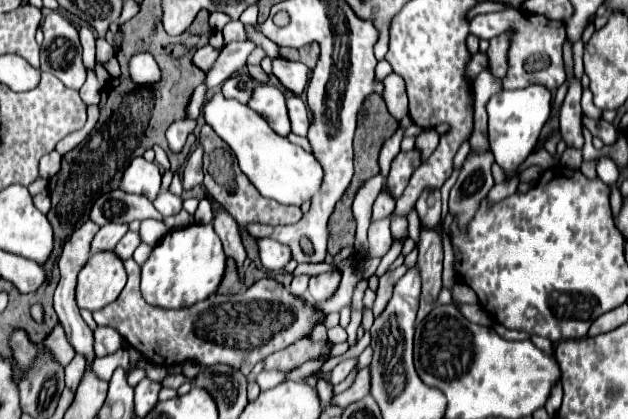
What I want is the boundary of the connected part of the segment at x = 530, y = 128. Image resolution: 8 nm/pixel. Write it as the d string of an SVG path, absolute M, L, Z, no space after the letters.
M530 85L526 89L500 91L492 95L490 101L486 103L490 149L496 157L496 163L502 165L502 169L506 169L508 177L516 175L518 165L524 163L524 159L532 153L532 147L536 145L544 123L550 117L550 101L552 101L552 93L546 87Z

